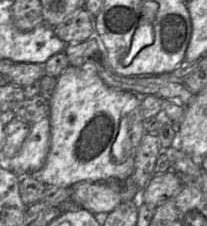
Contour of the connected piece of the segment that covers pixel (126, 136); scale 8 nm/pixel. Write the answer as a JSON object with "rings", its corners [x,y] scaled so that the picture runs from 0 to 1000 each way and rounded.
{"rings":[[[406,279],[391,292],[333,288],[329,296],[319,296],[304,310],[304,319],[280,341],[271,341],[271,350],[275,350],[275,376],[271,376],[261,412],[242,438],[242,504],[237,504],[237,527],[242,527],[242,650],[237,650],[237,668],[232,668],[232,681],[222,690],[217,721],[213,721],[208,739],[198,743],[198,752],[184,765],[150,765],[150,770],[164,770],[164,783],[188,792],[217,819],[280,823],[280,827],[348,827],[353,819],[362,819],[391,801],[599,801],[643,761],[662,664],[667,664],[676,624],[686,615],[686,602],[700,588],[696,566],[691,566],[691,535],[696,531],[686,527],[686,509],[676,496],[681,429],[671,429],[671,425],[662,425],[633,407],[618,407],[618,403],[570,398],[570,394],[551,394],[551,389],[527,385],[488,350],[488,341],[473,332],[469,305],[464,305],[459,288],[444,279]]]}

